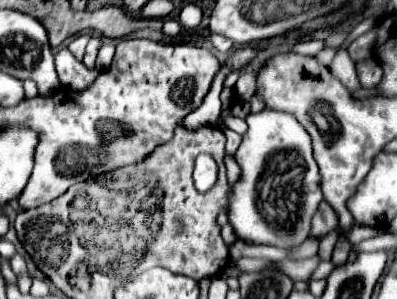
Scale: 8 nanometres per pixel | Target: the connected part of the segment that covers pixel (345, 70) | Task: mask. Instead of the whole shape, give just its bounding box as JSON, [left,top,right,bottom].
[330,48,360,92]

